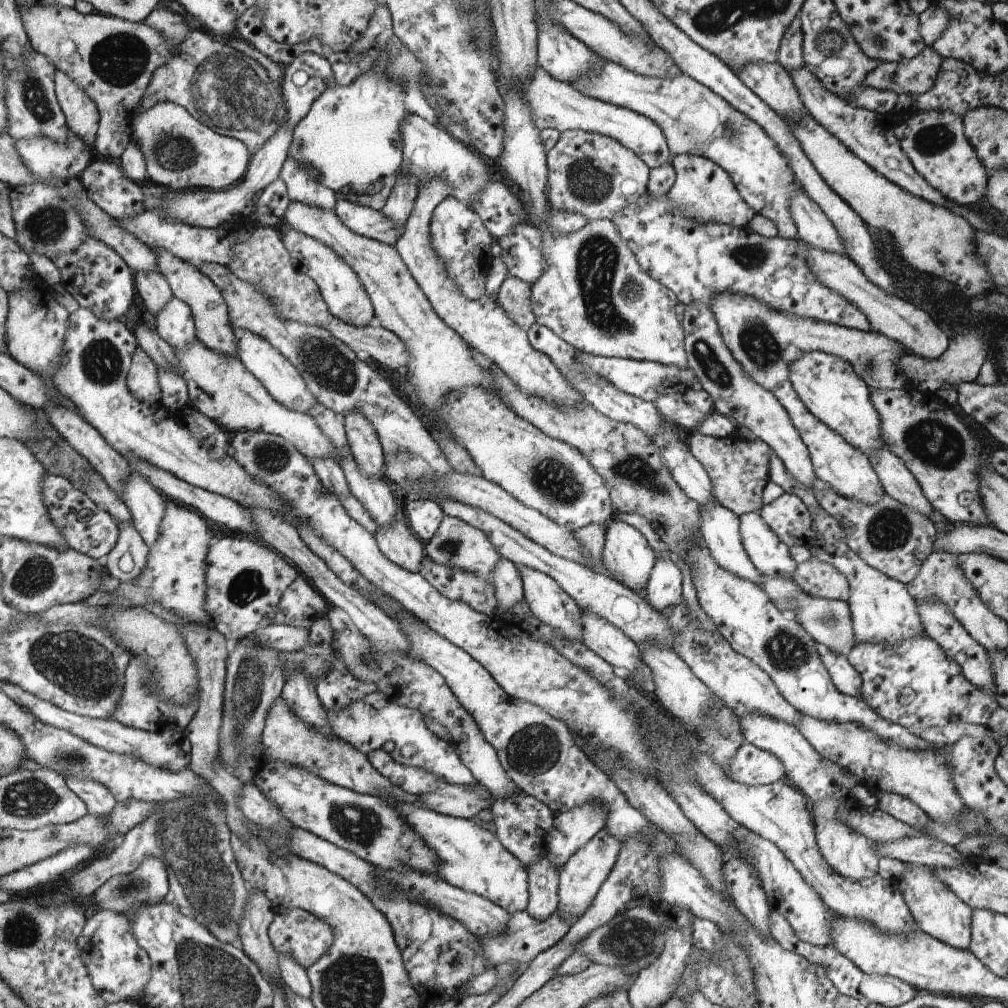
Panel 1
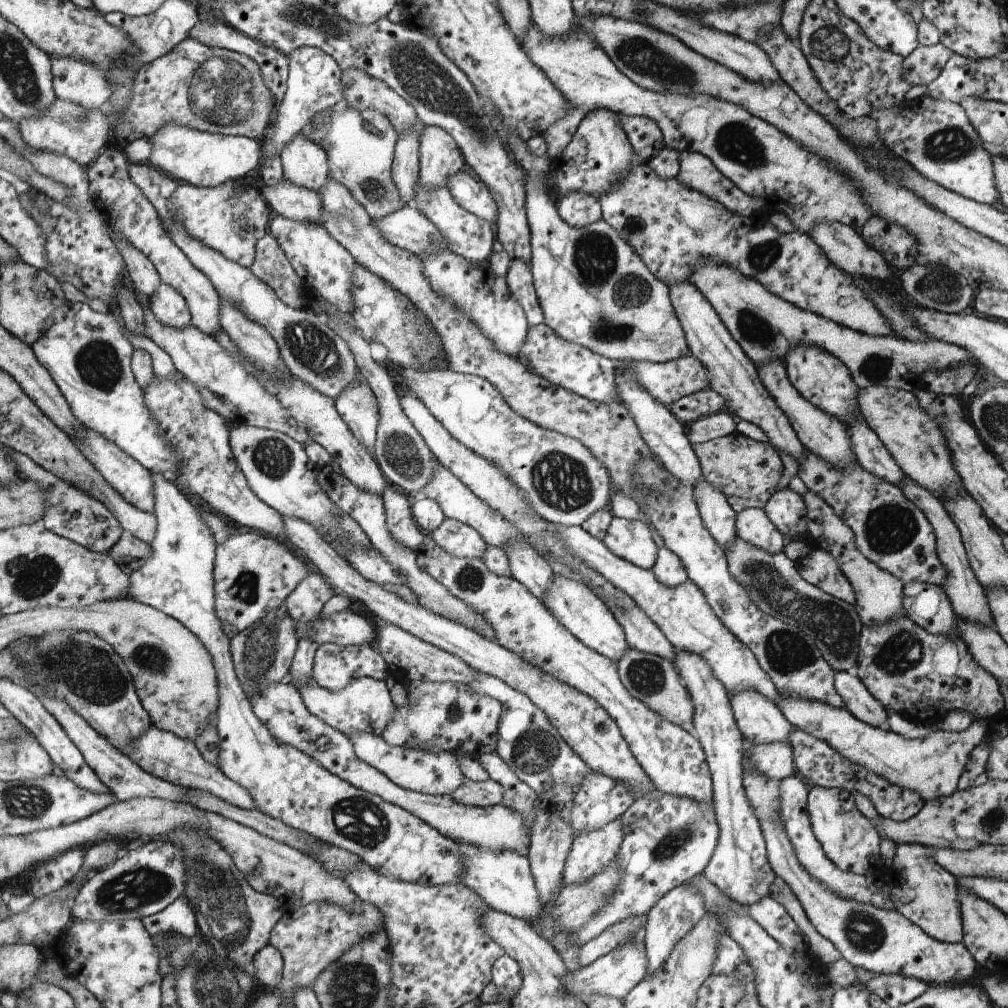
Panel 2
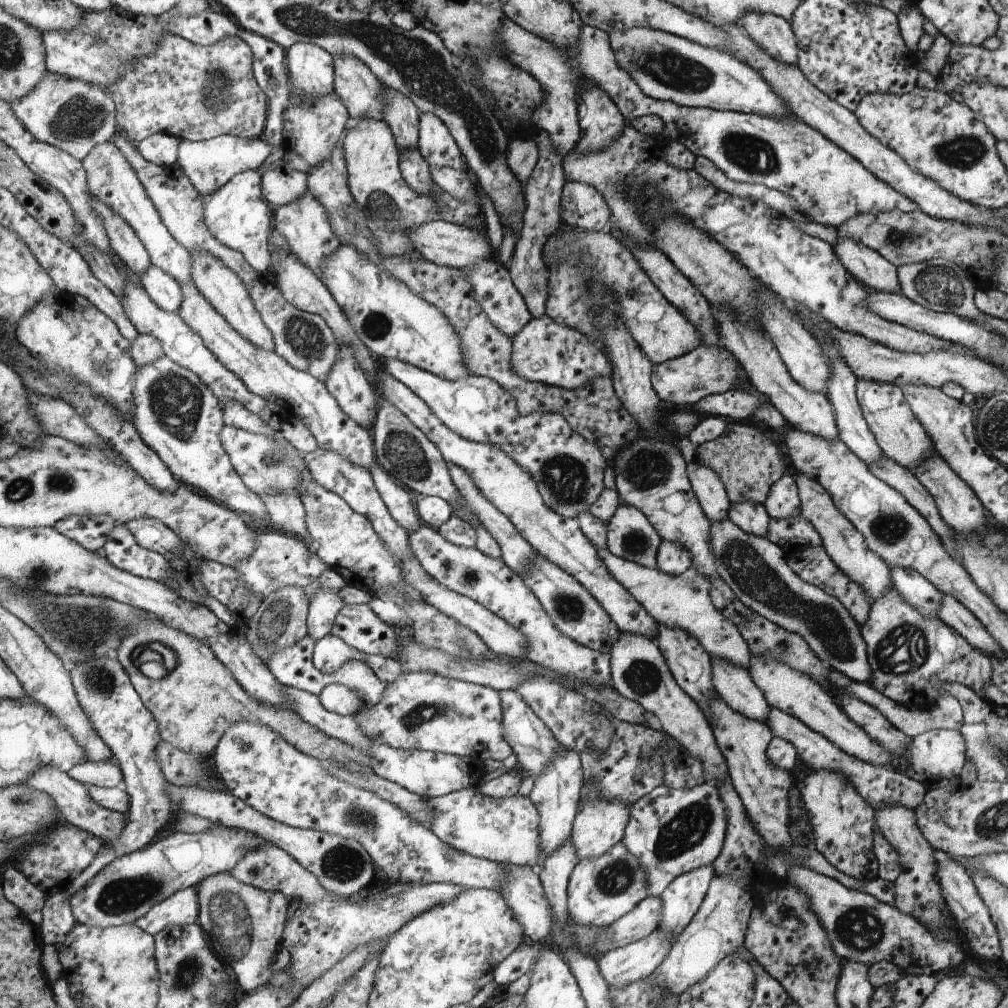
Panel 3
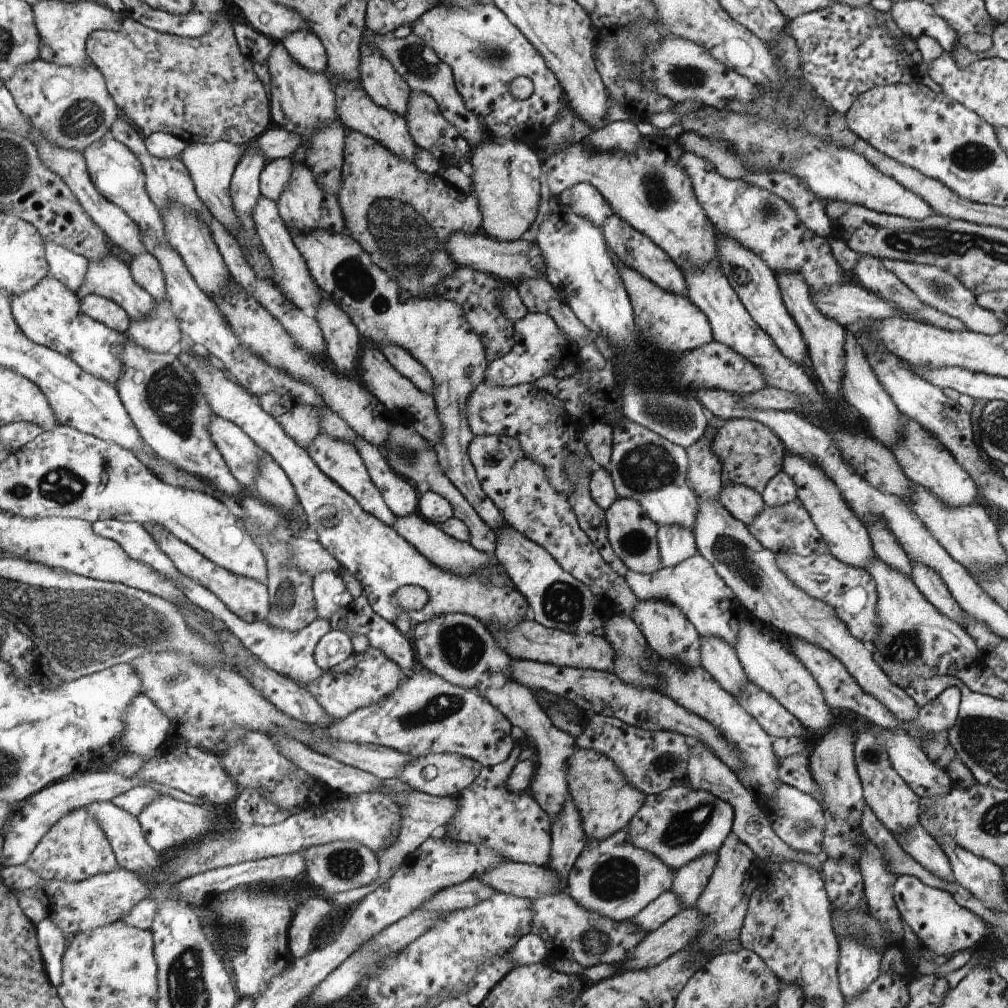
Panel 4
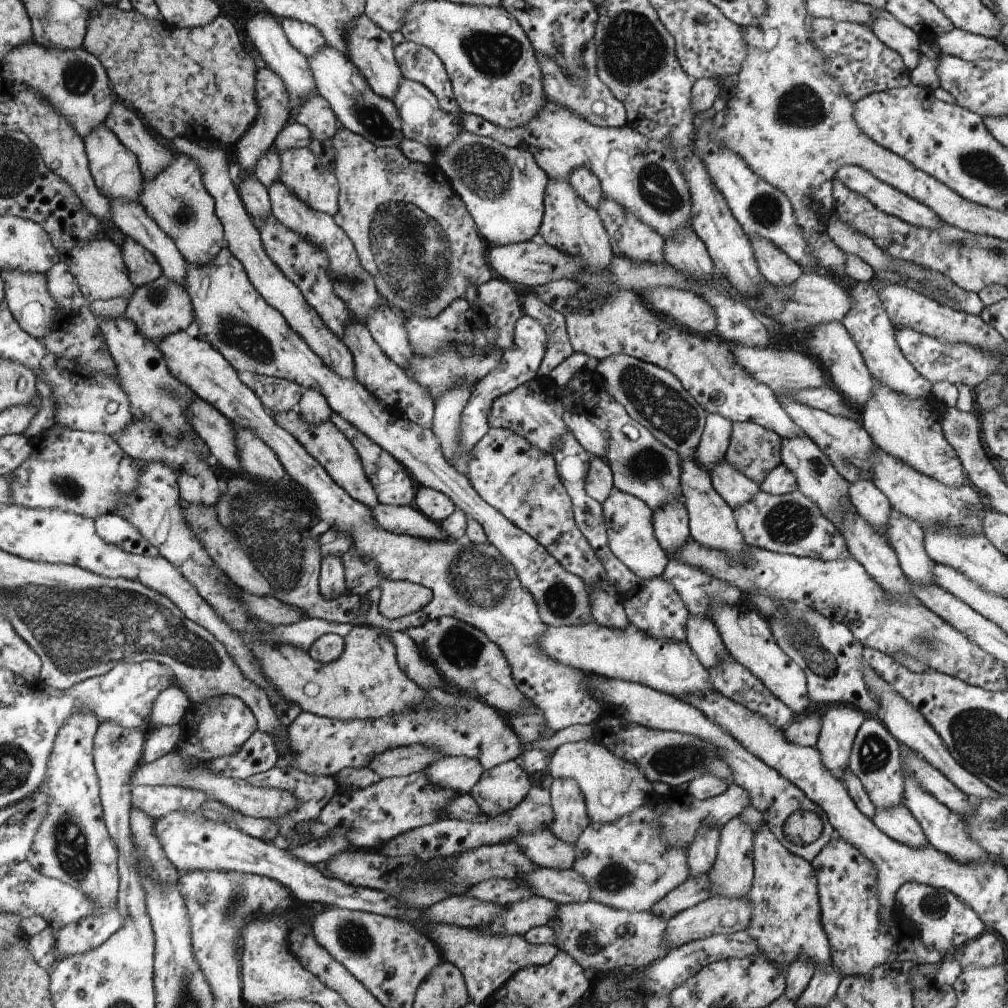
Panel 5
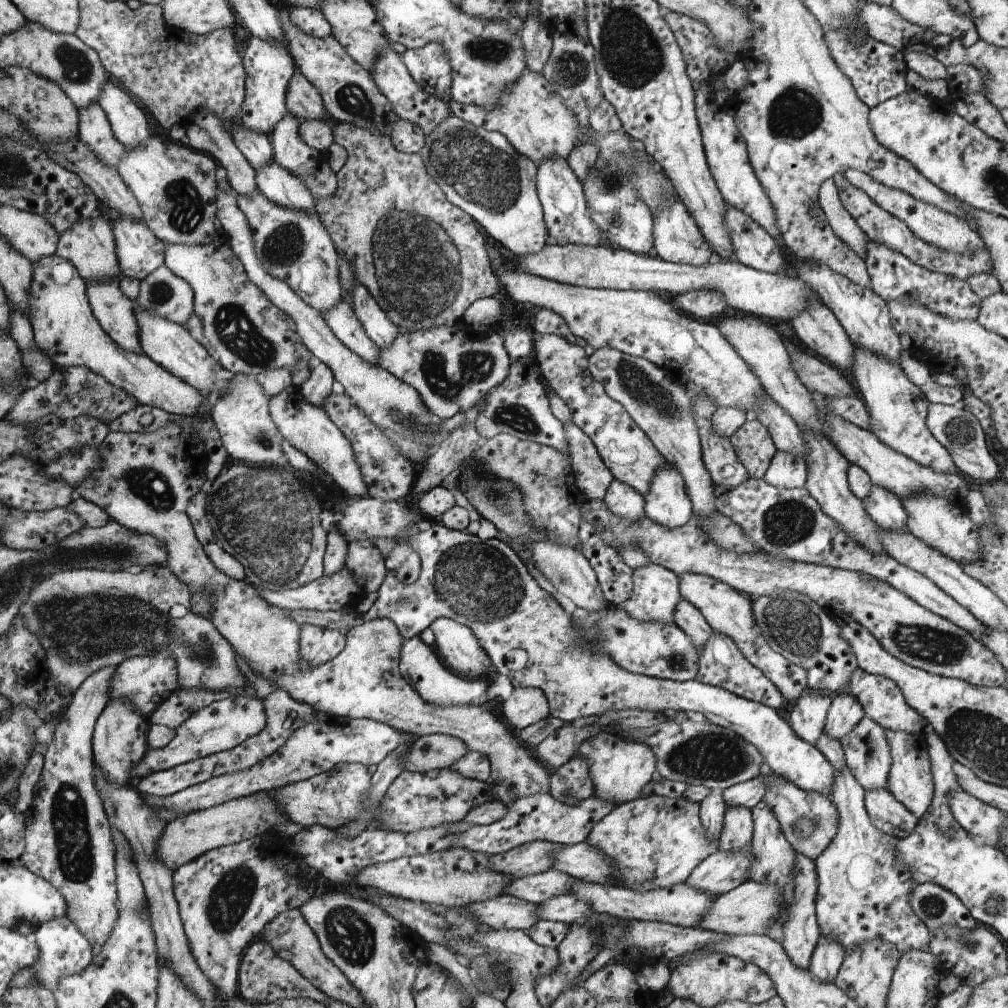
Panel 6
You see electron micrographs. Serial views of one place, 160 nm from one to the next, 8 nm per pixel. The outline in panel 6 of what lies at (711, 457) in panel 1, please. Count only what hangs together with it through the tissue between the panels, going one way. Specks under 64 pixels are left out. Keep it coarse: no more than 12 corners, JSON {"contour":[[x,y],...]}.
{"contour":[[751,417],[731,440],[750,475],[761,479],[777,451]]}

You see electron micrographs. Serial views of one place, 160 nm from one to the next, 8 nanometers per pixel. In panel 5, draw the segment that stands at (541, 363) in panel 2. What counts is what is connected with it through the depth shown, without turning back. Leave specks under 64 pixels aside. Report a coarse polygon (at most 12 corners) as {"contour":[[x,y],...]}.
{"contour":[[523,314],[513,347],[472,388],[461,420],[470,454],[489,431],[493,402],[538,375],[544,325]]}

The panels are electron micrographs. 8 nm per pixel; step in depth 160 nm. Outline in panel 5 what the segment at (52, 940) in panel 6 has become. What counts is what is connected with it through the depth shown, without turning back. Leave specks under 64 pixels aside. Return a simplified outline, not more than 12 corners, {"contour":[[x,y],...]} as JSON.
{"contour":[[116,906],[53,929],[58,960],[94,950],[124,924]]}

